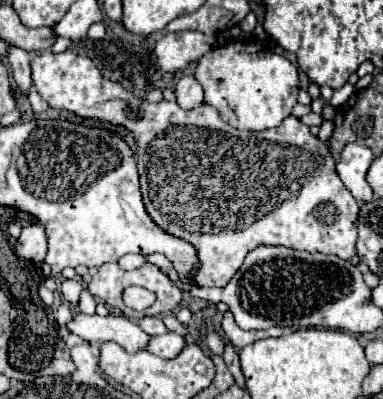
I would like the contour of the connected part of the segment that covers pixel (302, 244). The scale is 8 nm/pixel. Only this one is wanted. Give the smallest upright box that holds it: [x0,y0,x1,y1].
[31,48,361,288]

